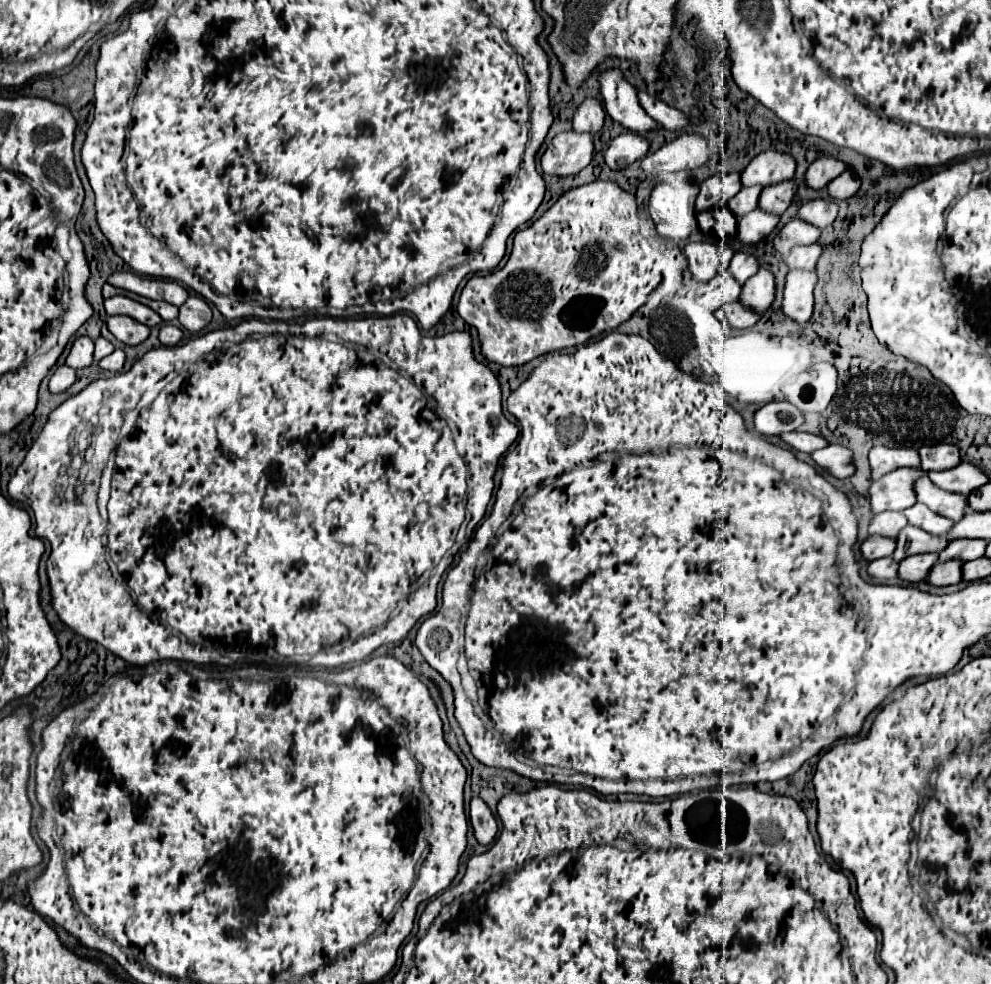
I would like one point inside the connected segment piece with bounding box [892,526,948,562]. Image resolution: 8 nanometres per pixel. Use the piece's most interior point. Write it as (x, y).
(910, 541)

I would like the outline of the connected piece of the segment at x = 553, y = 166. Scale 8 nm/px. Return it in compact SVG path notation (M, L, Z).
M562 132L556 134L546 152L542 154L542 170L550 176L572 176L586 168L592 160L592 136L590 134L576 134L576 132Z

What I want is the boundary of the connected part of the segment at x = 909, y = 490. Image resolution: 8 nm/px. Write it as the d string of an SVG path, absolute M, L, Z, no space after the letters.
M896 468L888 474L884 474L880 480L874 480L870 484L870 508L874 514L886 512L886 510L906 510L916 504L914 496L914 476L920 476L918 468Z

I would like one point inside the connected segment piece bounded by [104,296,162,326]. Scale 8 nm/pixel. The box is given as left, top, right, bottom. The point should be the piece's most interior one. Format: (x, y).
(117, 304)

